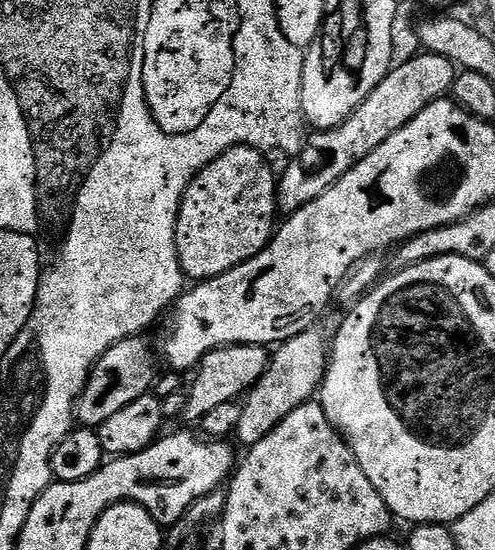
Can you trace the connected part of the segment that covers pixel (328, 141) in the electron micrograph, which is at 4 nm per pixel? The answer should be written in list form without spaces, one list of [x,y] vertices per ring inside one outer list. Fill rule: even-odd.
[[[420,51],[417,57],[397,64],[388,72],[386,79],[370,91],[370,95],[360,104],[358,111],[350,115],[338,127],[321,129],[313,132],[305,140],[300,152],[291,158],[292,161],[278,177],[278,209],[281,214],[296,213],[318,195],[325,193],[331,185],[338,183],[346,171],[350,171],[370,151],[382,147],[394,131],[406,127],[414,115],[418,115],[427,105],[441,100],[458,81],[458,69],[450,59],[437,53]]]

